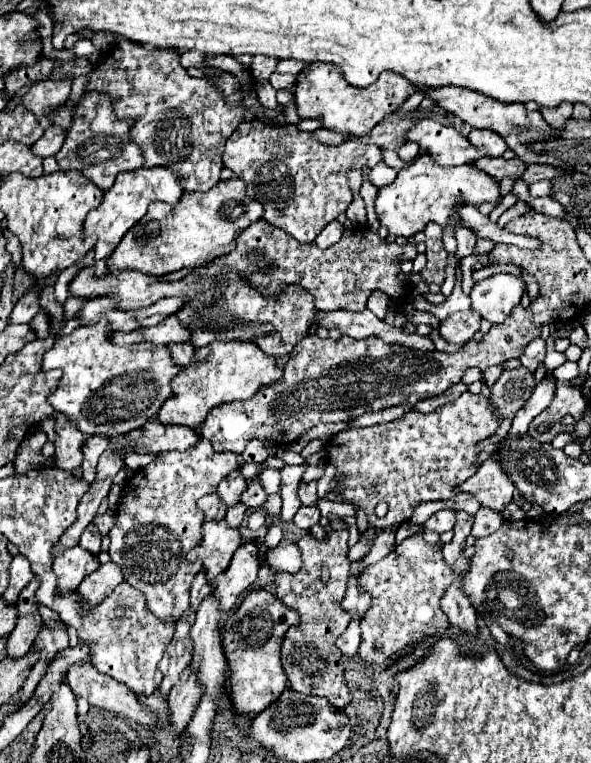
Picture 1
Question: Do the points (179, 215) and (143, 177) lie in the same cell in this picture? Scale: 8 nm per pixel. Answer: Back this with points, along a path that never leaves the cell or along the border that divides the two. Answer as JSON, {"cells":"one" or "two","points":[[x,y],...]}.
{"cells":"two","points":[[124,236],[131,227],[134,227],[147,214],[149,205],[152,202],[167,202],[170,207],[176,205],[185,192]]}

